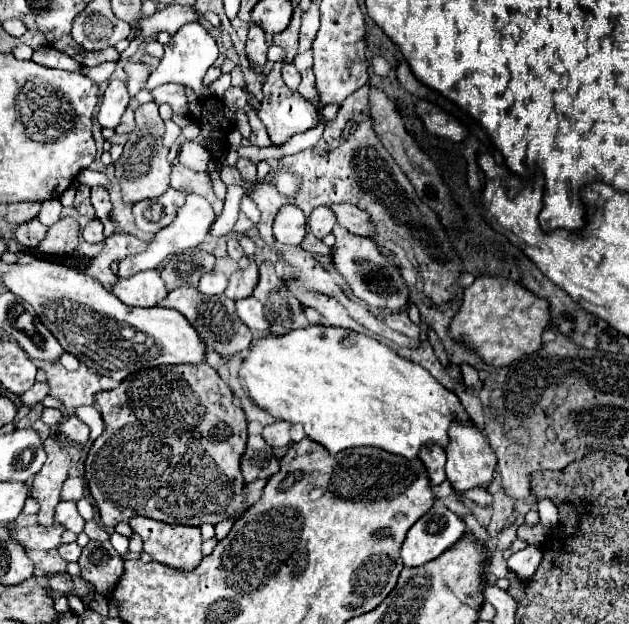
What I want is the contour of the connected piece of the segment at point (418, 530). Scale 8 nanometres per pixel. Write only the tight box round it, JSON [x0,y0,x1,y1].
[401,502,463,566]

